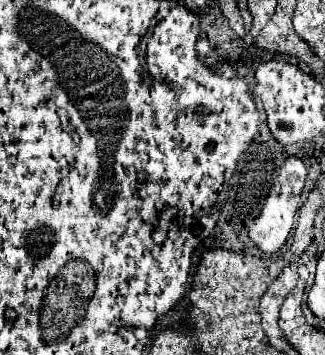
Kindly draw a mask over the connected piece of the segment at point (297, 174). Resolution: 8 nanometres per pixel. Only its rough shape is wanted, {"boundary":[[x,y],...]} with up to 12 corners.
{"boundary":[[289,156],[249,238],[273,254],[285,244],[301,204],[305,170]]}

